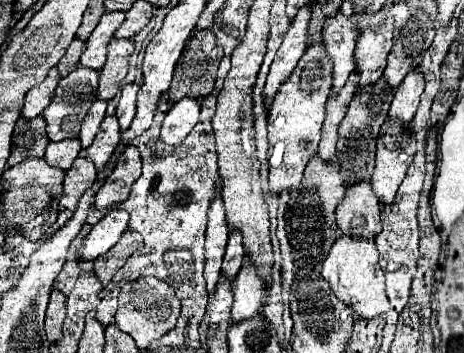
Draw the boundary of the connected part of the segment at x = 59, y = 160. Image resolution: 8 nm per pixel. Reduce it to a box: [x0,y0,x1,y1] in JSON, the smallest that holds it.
[45,138,81,170]

